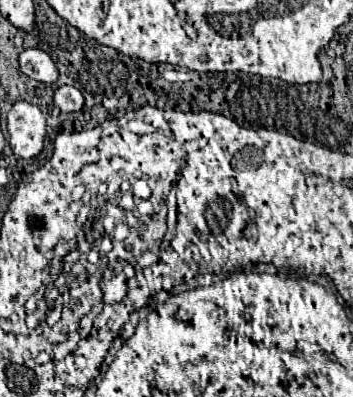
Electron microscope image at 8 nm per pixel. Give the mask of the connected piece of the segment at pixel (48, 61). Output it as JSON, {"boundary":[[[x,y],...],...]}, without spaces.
{"boundary":[[[25,49],[19,55],[19,67],[27,77],[41,83],[53,83],[57,79],[57,67],[53,59],[41,49]]]}

